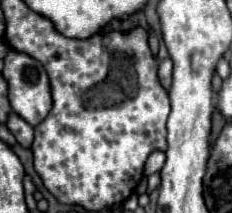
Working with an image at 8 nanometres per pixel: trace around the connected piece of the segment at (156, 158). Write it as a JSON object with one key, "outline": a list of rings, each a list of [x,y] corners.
{"outline":[[[152,151],[150,157],[148,157],[148,161],[146,161],[144,175],[148,177],[148,175],[152,175],[152,173],[158,173],[158,171],[162,169],[162,165],[164,165],[164,159],[166,159],[164,151]]]}

